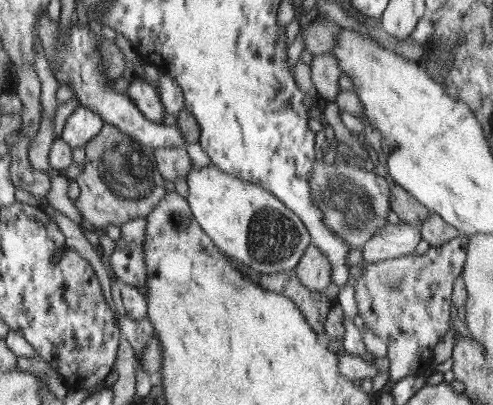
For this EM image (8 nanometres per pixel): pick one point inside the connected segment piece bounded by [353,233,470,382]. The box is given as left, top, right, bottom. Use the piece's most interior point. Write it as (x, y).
(406, 301)

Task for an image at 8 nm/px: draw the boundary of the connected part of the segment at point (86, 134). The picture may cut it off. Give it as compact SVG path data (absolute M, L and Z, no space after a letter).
M78 105L68 117L63 133L58 137L68 146L72 146L72 149L82 148L101 131L104 124L100 114Z

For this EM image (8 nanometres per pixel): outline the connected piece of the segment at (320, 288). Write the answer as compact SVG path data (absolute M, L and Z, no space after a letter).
M312 243L308 245L294 269L300 282L310 290L325 294L326 288L332 282L332 263L328 262L322 249Z

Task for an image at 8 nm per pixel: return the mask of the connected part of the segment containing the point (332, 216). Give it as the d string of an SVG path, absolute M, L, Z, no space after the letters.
M316 160L308 175L312 202L322 210L323 224L327 230L340 236L350 249L364 246L373 234L387 226L388 212L391 210L389 183L387 177L374 173L374 170L365 169L360 161L327 164Z

